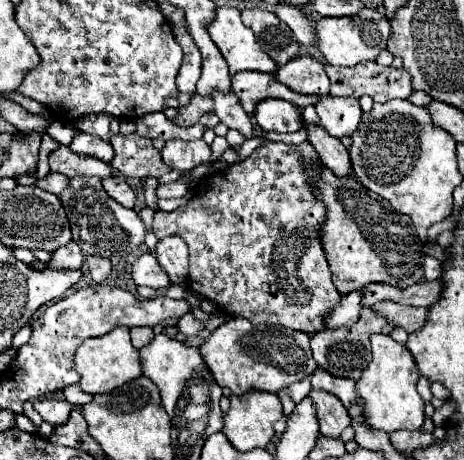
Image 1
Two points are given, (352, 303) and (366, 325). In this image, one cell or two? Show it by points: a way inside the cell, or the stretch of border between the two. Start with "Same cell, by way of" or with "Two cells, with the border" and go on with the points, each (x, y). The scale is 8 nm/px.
Two cells, with the border (325, 328), (336, 330), (340, 329), (340, 327), (351, 327), (359, 319), (360, 311), (363, 309), (363, 307)

